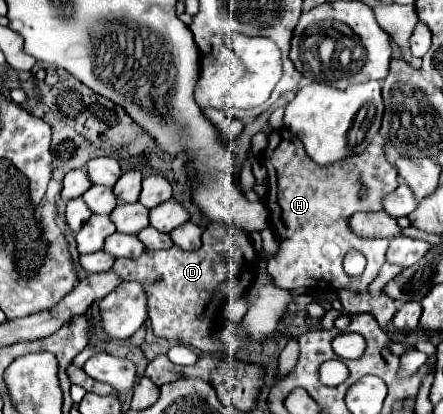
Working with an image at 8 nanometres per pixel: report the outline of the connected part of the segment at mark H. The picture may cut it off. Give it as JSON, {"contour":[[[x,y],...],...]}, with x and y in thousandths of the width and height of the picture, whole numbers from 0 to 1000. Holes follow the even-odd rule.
{"contour":[[[648,309],[616,314],[594,367],[603,406],[603,502],[612,512],[612,551],[634,575],[630,609],[603,633],[607,662],[634,696],[747,696],[833,705],[833,686],[851,671],[869,638],[878,580],[824,577],[788,560],[788,522],[806,507],[865,507],[860,483],[896,454],[896,411],[874,391],[865,353],[833,348],[824,367],[783,386],[720,401],[684,362],[684,348]],[[788,604],[806,604],[828,623],[815,667],[783,667],[774,623]]]}

